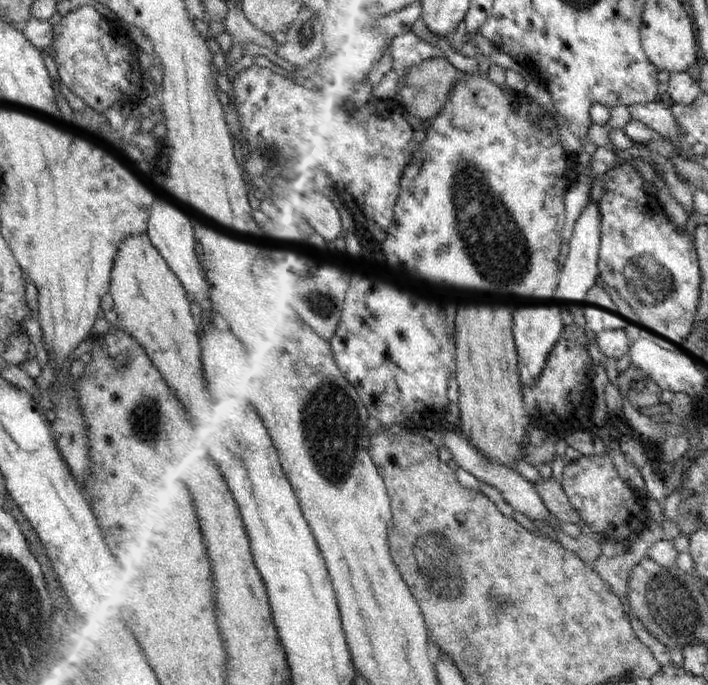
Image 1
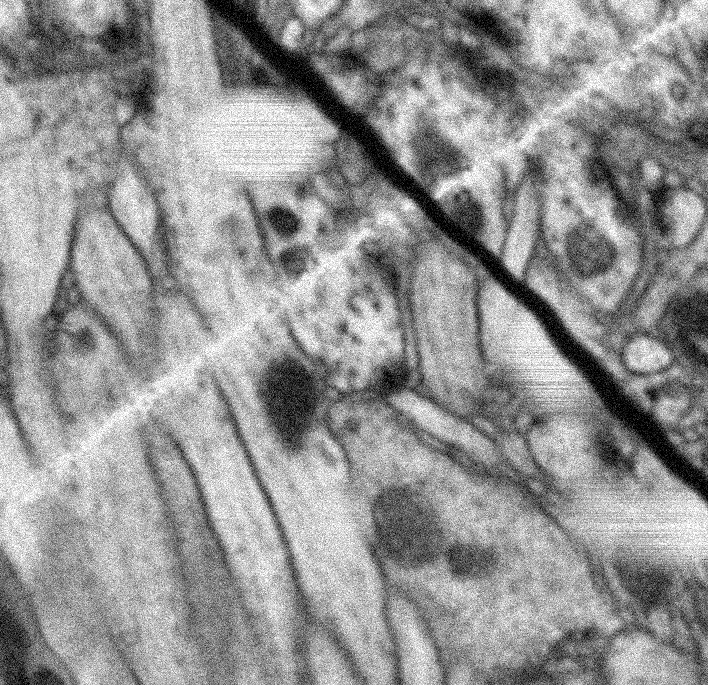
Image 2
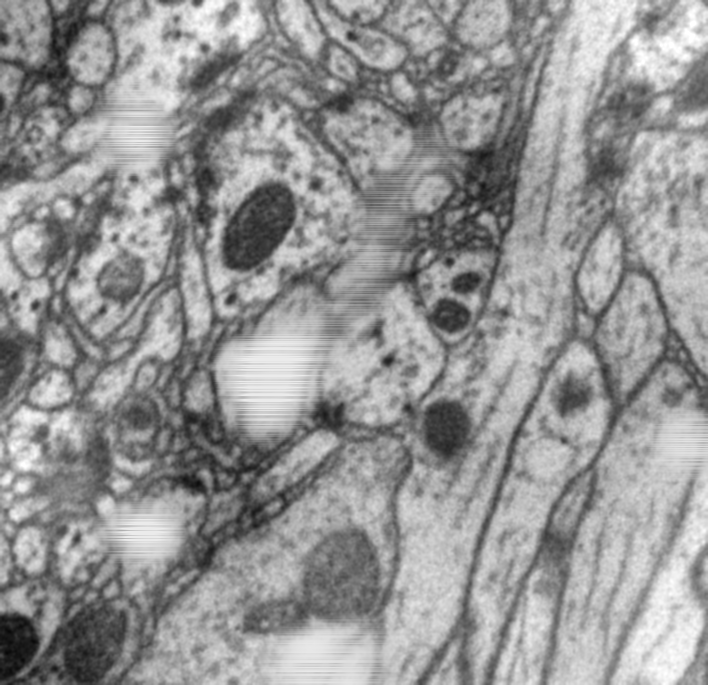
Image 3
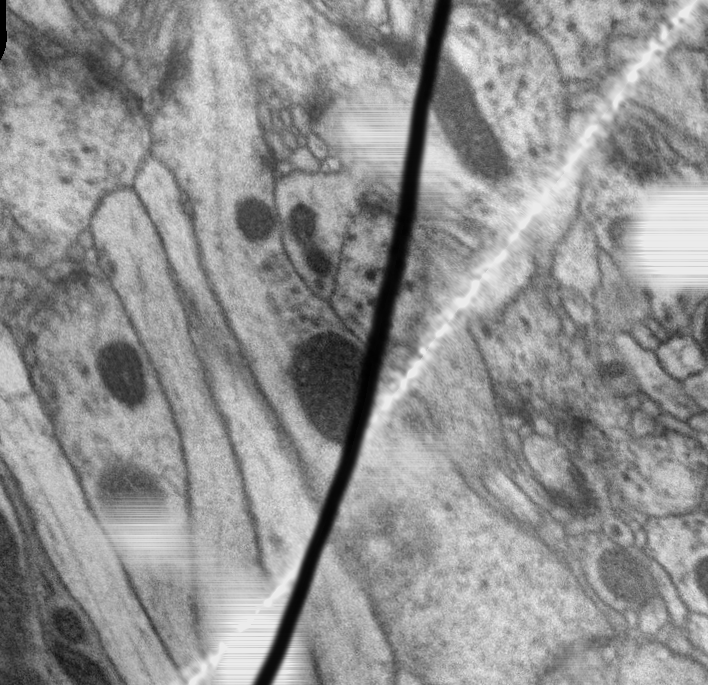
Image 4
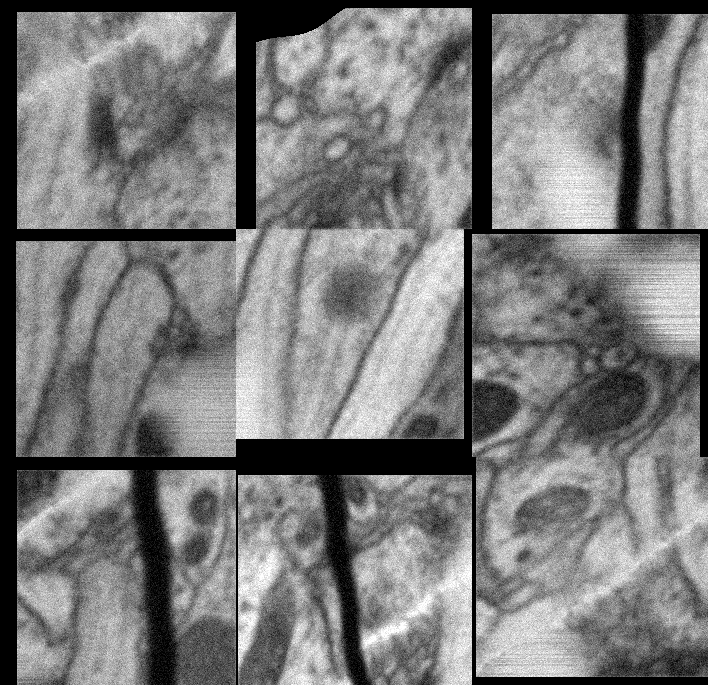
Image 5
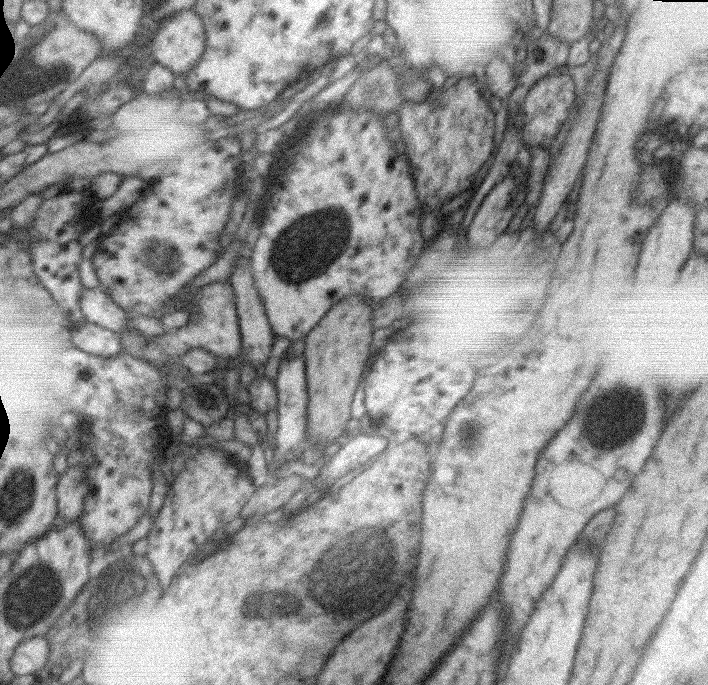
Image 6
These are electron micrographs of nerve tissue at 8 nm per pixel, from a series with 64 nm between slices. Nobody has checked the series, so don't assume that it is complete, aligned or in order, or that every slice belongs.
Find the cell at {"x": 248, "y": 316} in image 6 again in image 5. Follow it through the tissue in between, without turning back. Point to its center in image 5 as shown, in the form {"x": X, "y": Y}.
{"x": 644, "y": 496}

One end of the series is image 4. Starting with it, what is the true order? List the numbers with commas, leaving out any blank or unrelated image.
4, 5, 1, 2, 3, 6

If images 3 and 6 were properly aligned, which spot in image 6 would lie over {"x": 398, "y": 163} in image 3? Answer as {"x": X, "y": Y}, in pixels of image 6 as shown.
{"x": 469, "y": 181}

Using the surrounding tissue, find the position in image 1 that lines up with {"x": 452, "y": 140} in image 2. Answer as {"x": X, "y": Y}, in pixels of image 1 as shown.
{"x": 493, "y": 192}

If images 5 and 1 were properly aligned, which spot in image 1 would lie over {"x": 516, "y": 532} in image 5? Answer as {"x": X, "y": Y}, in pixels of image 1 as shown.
{"x": 673, "y": 298}

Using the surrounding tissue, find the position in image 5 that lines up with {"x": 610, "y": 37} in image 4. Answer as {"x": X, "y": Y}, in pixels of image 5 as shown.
{"x": 355, "y": 109}

